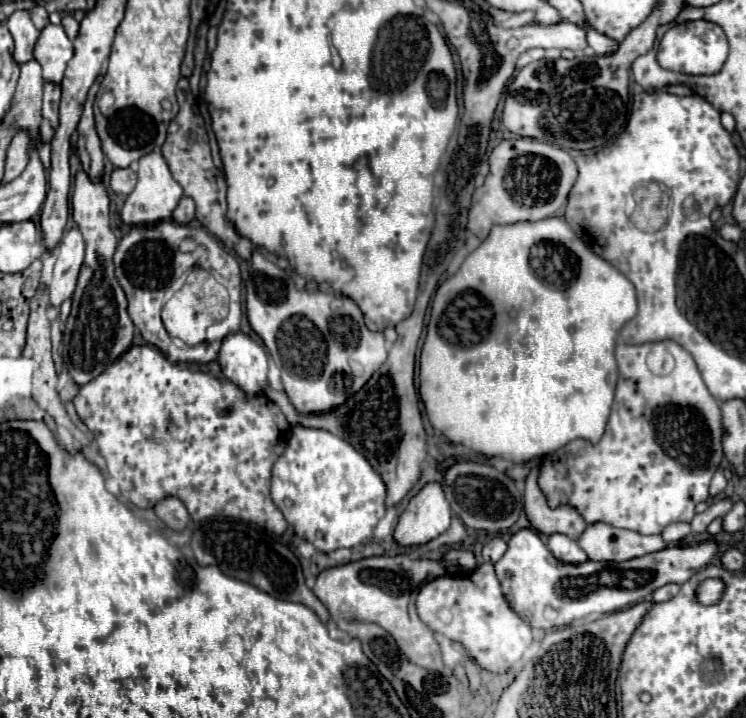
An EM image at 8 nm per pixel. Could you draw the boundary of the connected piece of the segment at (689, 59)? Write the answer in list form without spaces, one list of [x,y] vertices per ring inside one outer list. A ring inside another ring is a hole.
[[[696,20],[696,22],[684,22],[684,24],[676,24],[672,26],[660,40],[660,46],[658,46],[658,54],[656,54],[656,60],[658,62],[664,62],[664,64],[680,64],[680,66],[688,66],[694,64],[692,70],[684,70],[684,72],[690,72],[690,74],[716,74],[722,64],[726,62],[726,56],[728,56],[728,40],[726,40],[726,34],[720,26],[712,24],[712,22],[706,22],[706,20]]]

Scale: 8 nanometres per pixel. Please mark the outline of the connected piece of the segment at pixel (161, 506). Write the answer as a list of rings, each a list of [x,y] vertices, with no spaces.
[[[164,498],[154,506],[156,516],[170,528],[170,530],[184,530],[190,522],[190,514],[186,506],[178,498]]]

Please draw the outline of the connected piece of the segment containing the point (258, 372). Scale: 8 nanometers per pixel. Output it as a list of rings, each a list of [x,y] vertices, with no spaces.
[[[242,332],[230,334],[220,348],[218,362],[222,374],[246,394],[260,394],[264,390],[268,354],[260,342],[250,340],[250,336]]]

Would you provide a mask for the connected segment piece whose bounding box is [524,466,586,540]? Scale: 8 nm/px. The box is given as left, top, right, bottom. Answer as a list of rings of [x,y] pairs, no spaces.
[[[538,466],[532,468],[524,488],[524,512],[528,516],[528,522],[540,534],[566,534],[568,538],[576,540],[586,528],[584,518],[580,518],[572,506],[558,506],[554,510],[548,508],[546,498],[536,484],[536,474]]]

